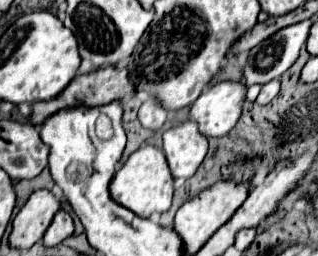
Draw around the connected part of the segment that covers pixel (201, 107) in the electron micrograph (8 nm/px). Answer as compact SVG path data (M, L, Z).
M223 80L211 86L207 92L203 92L191 106L191 120L199 124L199 130L205 136L225 136L241 118L243 102L245 102L247 86L241 80Z

